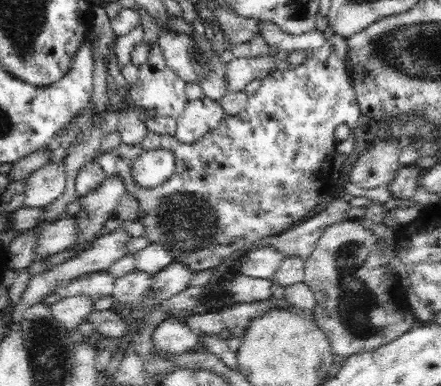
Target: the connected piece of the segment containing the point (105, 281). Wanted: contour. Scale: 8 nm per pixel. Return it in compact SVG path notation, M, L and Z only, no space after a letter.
M109 270L88 273L66 284L59 284L58 288L53 293L46 295L43 301L47 301L51 306L64 297L85 295L95 303L106 295L112 295L114 281L115 277L109 273Z

